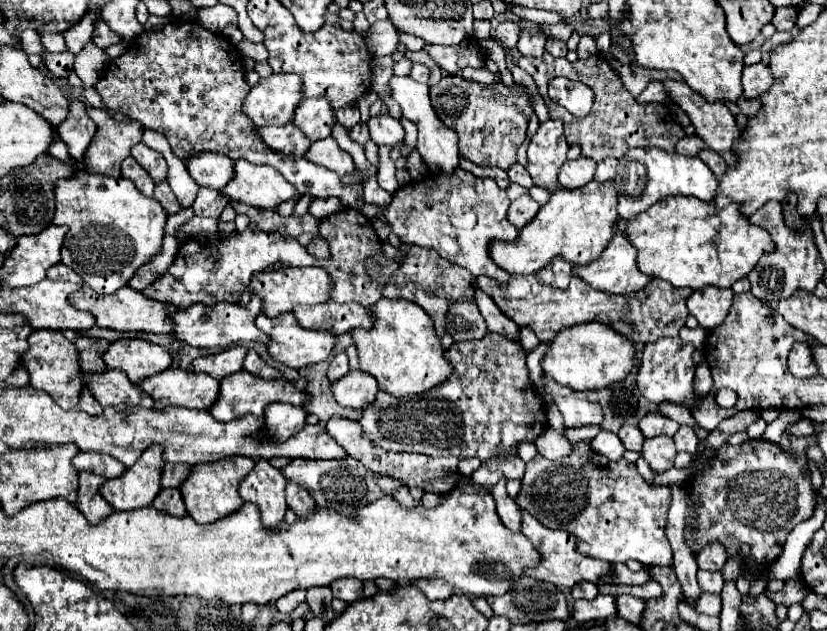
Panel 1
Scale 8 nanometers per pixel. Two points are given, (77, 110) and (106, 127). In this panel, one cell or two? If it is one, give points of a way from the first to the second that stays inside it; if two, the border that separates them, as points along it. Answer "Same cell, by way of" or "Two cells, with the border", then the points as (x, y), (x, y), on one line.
Two cells, with the border (81, 164), (85, 151), (91, 144), (97, 130), (97, 124), (87, 113), (88, 108)

